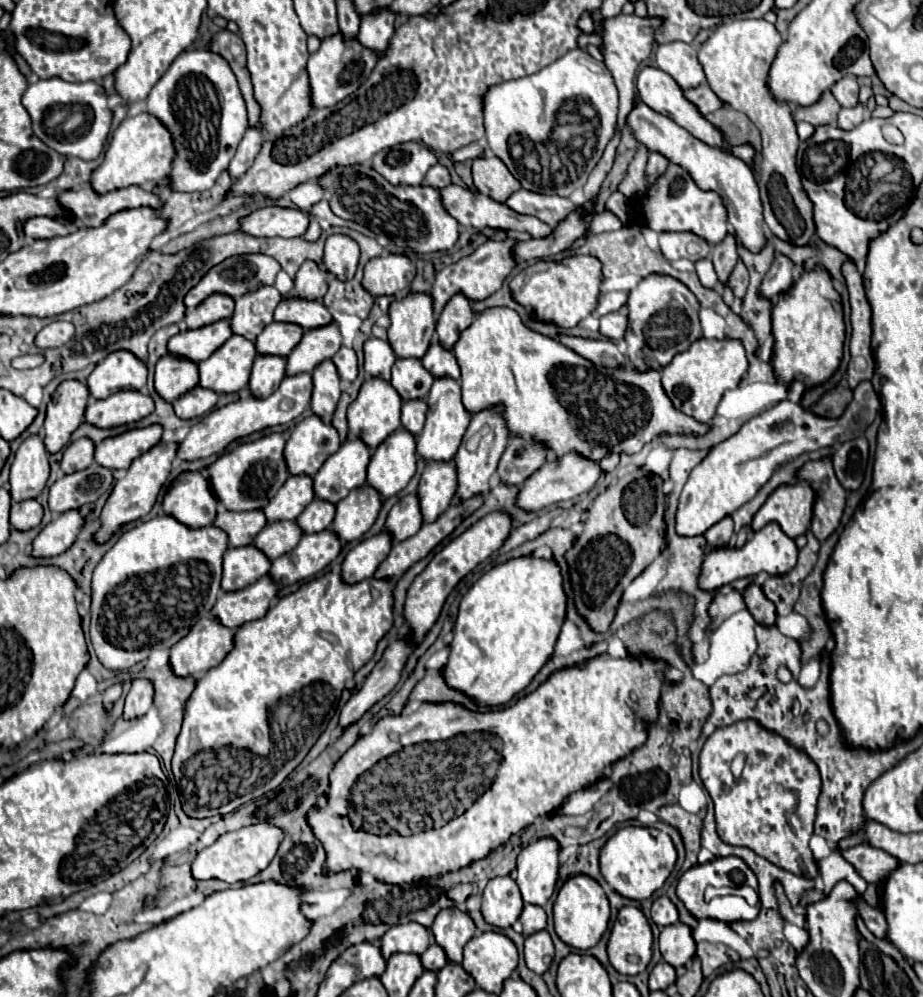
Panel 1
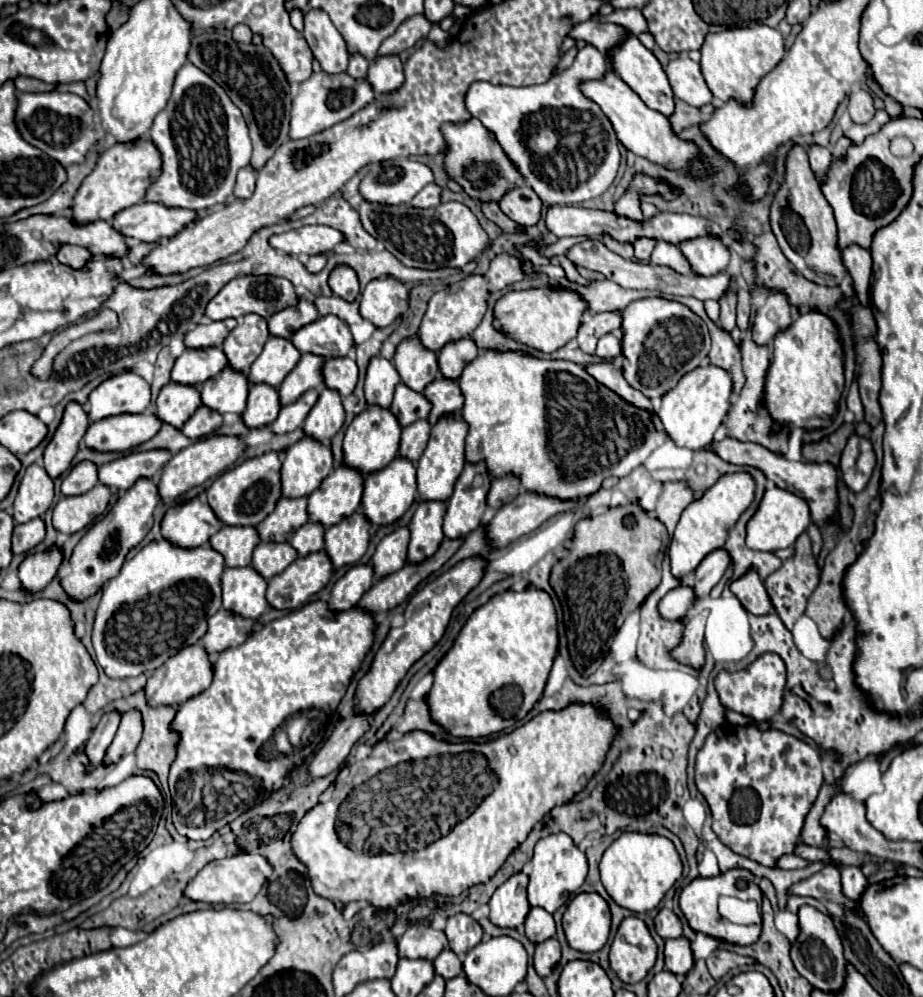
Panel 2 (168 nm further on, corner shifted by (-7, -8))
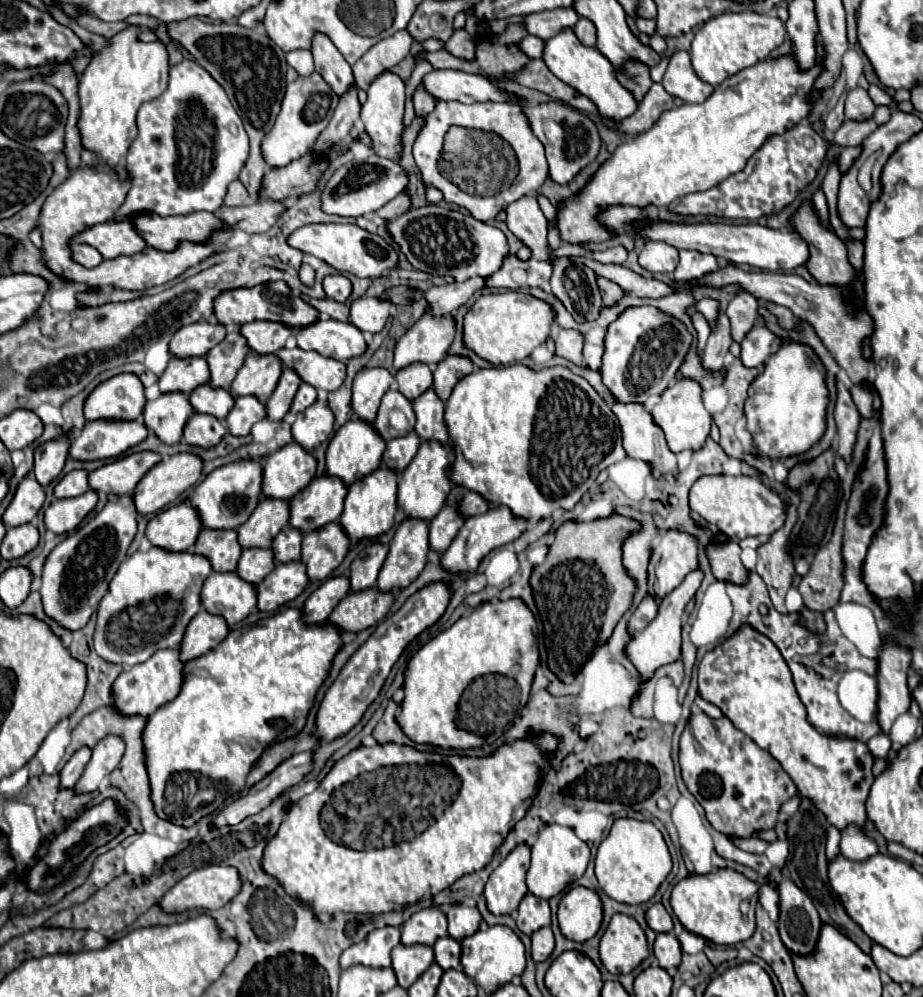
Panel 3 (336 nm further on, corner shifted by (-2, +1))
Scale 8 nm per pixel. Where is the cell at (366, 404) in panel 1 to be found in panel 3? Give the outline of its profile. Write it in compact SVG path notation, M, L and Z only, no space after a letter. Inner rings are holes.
M351 419L335 433L335 437L329 443L329 449L327 449L327 473L343 479L345 485L349 485L349 483L361 479L361 477L365 477L371 471L381 467L385 447L387 447L387 443L383 441L383 437L379 437L379 433L375 433L373 423L363 421L363 419Z

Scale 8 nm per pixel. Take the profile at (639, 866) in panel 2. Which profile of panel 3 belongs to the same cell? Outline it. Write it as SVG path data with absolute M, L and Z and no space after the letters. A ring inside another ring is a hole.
M617 819L609 831L609 835L601 841L597 857L595 857L595 875L597 881L601 885L601 889L615 901L621 903L629 903L629 905L639 905L649 901L655 891L659 889L659 885L665 881L665 877L671 871L671 855L667 849L667 843L661 835L661 831L649 823L649 821L635 821L635 819Z

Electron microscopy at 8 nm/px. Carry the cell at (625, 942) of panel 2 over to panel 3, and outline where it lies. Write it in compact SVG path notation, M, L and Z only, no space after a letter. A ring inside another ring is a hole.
M617 913L611 919L607 931L601 937L599 951L605 969L613 975L631 973L649 955L647 937L641 925L625 913Z

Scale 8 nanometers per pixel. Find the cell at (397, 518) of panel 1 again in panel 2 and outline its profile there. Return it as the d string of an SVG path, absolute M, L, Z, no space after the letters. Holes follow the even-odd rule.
M398 528L396 532L388 534L376 548L370 564L374 570L374 576L386 578L388 574L394 574L406 564L406 548L408 548L410 532L408 528Z

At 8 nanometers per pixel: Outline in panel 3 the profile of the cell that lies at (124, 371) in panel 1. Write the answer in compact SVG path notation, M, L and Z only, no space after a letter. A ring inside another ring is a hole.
M119 373L99 383L85 401L85 417L95 419L137 419L143 413L143 383L133 373Z

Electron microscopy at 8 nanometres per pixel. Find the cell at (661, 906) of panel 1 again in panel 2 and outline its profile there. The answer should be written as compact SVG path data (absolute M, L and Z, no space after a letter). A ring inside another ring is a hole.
M662 908L658 912L658 916L654 918L654 930L664 940L682 936L682 924L680 924L678 916L672 910L668 910L668 908Z

